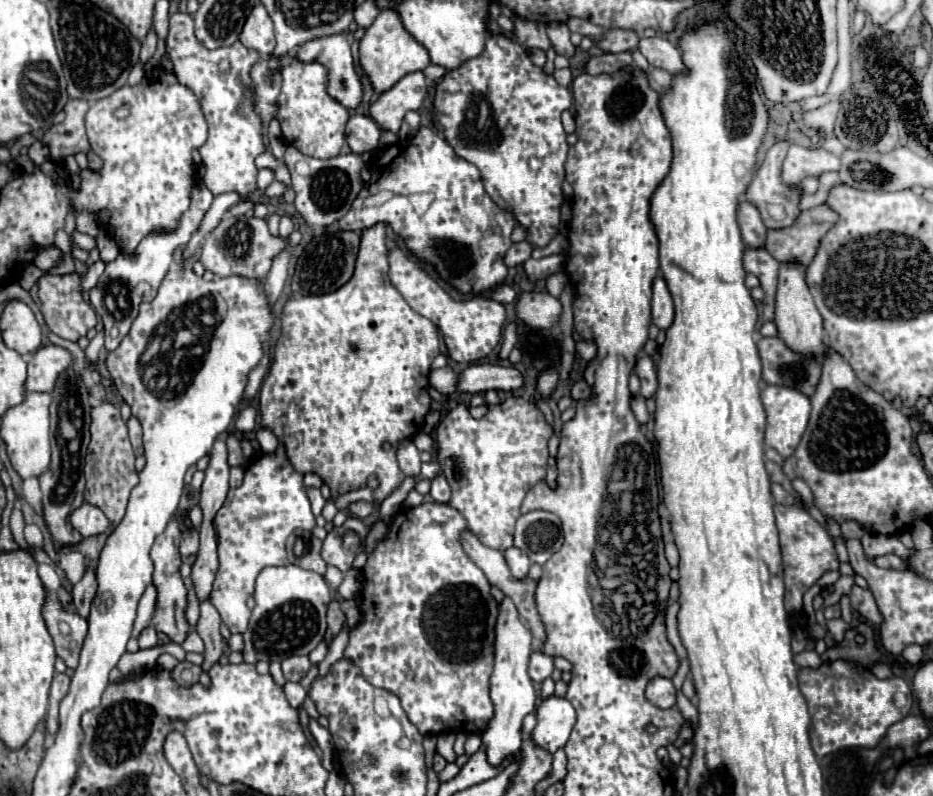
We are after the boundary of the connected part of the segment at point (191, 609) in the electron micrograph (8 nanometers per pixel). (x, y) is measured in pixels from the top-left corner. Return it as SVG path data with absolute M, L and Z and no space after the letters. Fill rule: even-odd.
M189 586L189 606L187 606L187 620L191 626L197 624L199 620L199 602L195 598L195 592L193 592L193 586Z

